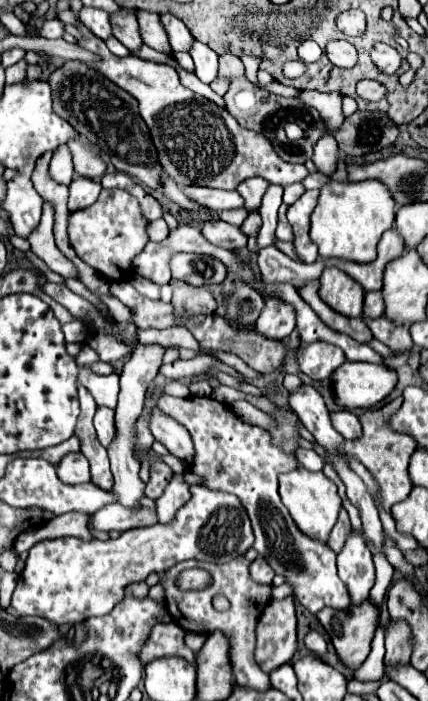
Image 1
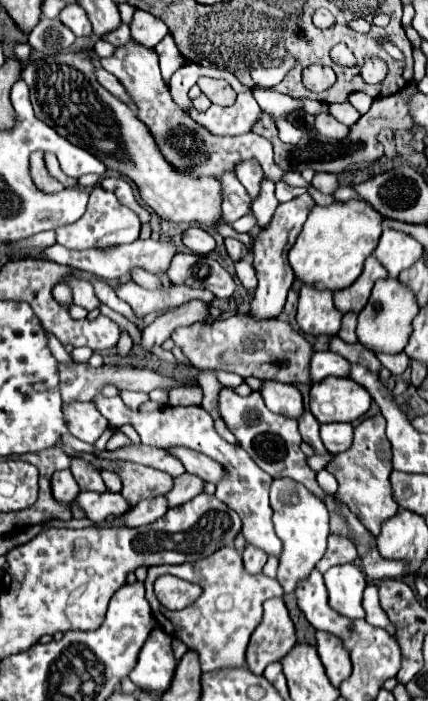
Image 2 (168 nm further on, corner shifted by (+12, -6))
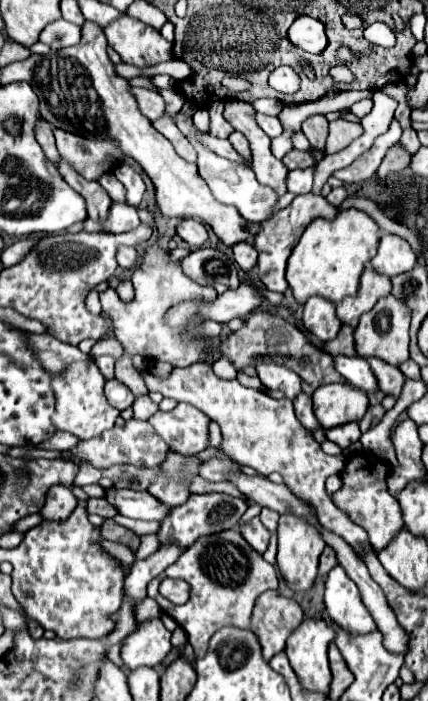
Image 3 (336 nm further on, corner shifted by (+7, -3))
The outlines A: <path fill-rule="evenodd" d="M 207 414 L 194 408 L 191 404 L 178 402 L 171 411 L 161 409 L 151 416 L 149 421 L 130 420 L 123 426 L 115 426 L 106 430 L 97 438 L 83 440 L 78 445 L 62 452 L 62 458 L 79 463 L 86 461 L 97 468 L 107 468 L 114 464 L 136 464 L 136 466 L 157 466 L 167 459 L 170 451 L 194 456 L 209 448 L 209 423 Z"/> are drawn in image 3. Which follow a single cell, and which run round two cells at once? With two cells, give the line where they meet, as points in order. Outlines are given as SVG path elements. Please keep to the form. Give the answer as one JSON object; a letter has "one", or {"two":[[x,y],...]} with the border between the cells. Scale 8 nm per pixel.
{"A":{"two":[[149,421],[148,423],[166,444],[169,451]]}}

